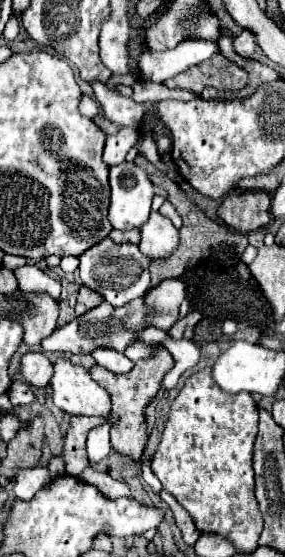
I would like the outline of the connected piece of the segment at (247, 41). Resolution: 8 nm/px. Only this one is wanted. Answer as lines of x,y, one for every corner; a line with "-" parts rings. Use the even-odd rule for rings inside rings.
244,29
236,39
234,39
234,49
238,55
242,57
252,57
254,51
256,51
258,43
256,43
256,35
248,29

